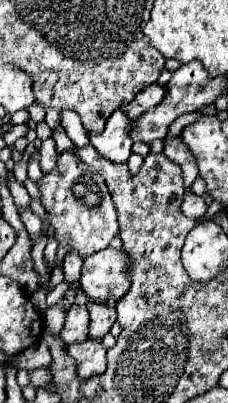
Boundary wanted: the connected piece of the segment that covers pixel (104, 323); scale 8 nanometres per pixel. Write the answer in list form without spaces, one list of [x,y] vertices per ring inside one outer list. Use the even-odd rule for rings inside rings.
[[[88,303],[86,307],[90,311],[90,337],[100,339],[116,321],[114,303]]]

